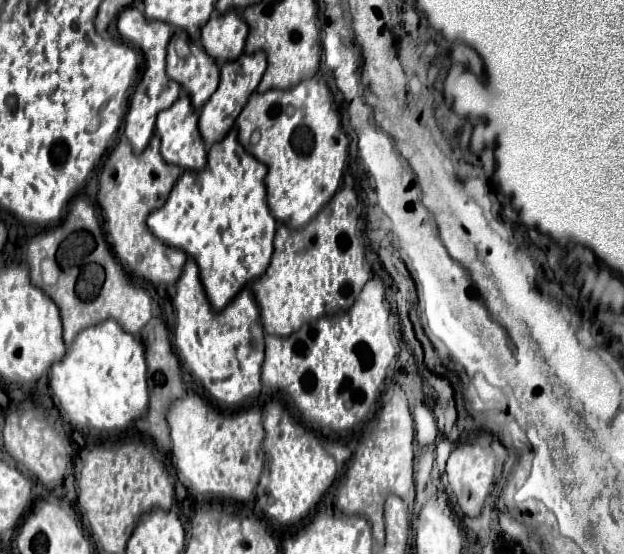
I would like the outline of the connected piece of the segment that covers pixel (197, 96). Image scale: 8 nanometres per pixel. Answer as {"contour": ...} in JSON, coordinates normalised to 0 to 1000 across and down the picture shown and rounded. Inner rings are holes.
{"contour":[[[282,56],[279,67],[272,70],[266,132],[272,135],[272,143],[288,150],[304,168],[311,197],[321,197],[330,186],[330,179],[349,161],[349,146],[353,146],[353,121],[346,106],[340,106],[324,81],[308,78],[295,56]],[[285,70],[295,70],[301,78],[304,85],[301,103],[285,103],[279,88],[279,78]]]}

